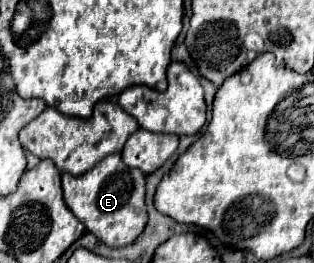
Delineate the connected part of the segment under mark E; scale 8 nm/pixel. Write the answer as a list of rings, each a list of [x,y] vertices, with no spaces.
[[[118,152],[102,158],[102,162],[98,162],[86,174],[62,174],[64,204],[86,226],[86,230],[92,232],[106,246],[126,246],[142,234],[148,222],[144,192],[144,174],[126,166]]]

